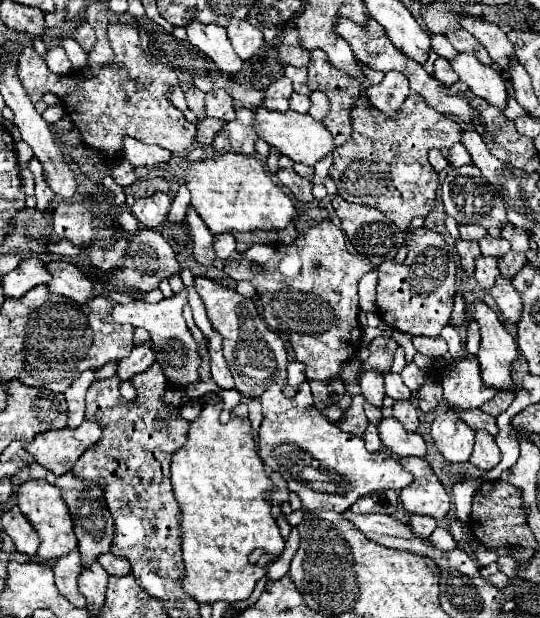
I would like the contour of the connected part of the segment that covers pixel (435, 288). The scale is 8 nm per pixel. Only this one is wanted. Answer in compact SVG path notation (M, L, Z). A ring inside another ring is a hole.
M420 227L406 233L408 253L402 265L382 263L378 267L376 313L392 329L410 335L440 335L450 321L456 293L456 261L444 237L432 229Z

